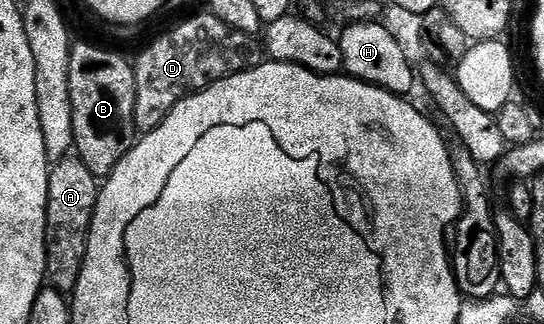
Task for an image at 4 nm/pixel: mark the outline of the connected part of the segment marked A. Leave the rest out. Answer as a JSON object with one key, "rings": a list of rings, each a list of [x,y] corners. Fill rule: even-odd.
{"rings":[[[69,155],[55,162],[50,168],[47,181],[46,249],[47,280],[51,286],[65,293],[73,292],[85,261],[88,230],[96,212],[100,196],[97,177],[76,155]]]}

